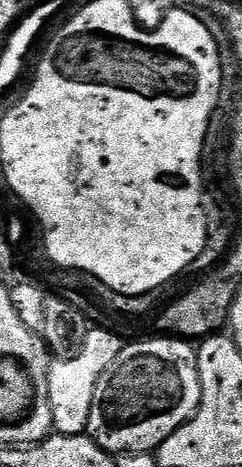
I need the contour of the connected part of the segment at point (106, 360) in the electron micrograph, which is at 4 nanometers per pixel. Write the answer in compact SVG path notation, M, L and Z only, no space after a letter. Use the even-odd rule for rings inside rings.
M97 327L94 331L92 328L86 330L81 348L68 357L58 358L57 364L48 368L51 421L56 434L83 435L88 432L93 390L99 385L99 377L103 377L115 357L119 357L122 346L123 340L115 332L105 327Z

